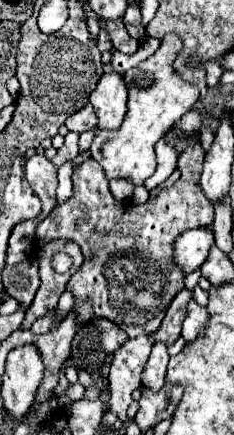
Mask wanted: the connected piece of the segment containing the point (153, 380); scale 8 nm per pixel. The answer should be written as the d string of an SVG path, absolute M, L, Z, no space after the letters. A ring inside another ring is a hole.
M154 343L150 359L142 371L142 387L148 387L152 391L160 391L166 379L166 367L168 367L168 345L166 343Z

